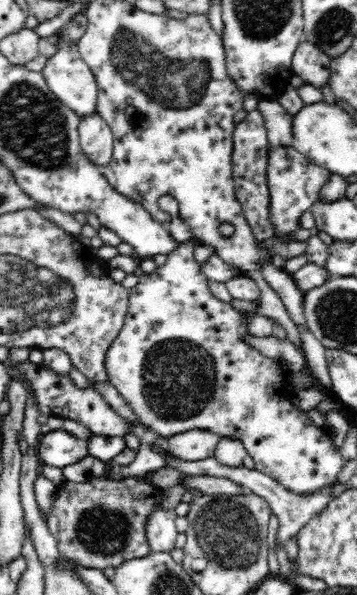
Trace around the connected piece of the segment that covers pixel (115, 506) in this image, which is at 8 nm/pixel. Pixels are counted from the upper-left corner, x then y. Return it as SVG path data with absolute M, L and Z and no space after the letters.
M148 474L122 480L110 480L103 475L90 483L64 481L57 486L47 526L56 540L60 557L71 567L103 570L148 555L151 549L144 533L145 521L151 509L162 503L165 494L165 489L146 484Z

